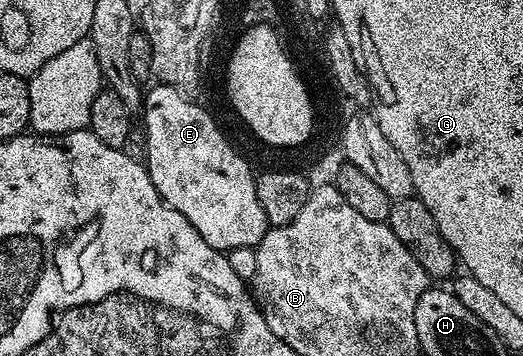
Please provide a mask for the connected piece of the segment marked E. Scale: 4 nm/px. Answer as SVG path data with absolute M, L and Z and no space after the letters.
M154 84L154 89L144 94L143 114L145 113L145 157L143 164L149 170L151 183L155 183L155 191L211 247L228 251L235 247L254 248L265 237L270 223L263 211L263 203L259 203L257 194L257 179L254 170L249 170L249 165L233 150L233 145L221 134L217 121L201 105L196 105L181 90L170 85Z

